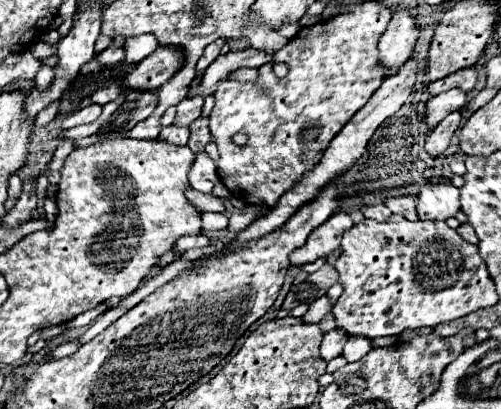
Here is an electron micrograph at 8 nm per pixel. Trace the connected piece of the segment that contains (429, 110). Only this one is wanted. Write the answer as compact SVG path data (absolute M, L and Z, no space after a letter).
M446 90L438 96L432 96L426 104L426 124L432 130L440 120L444 120L450 112L460 110L466 104L468 96L464 90Z

